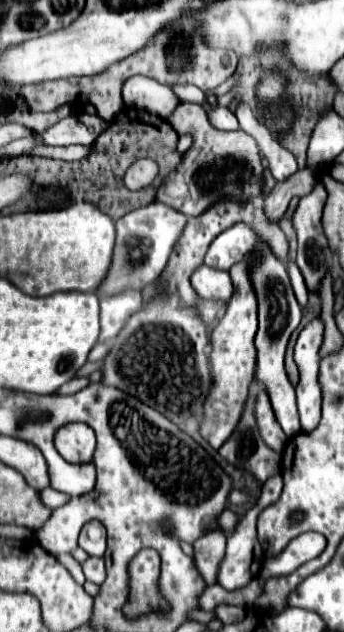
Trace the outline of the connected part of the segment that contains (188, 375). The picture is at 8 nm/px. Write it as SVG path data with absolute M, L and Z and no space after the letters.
M221 201L213 205L203 215L189 219L181 239L177 241L169 263L161 275L167 281L167 291L171 293L169 301L151 301L143 305L141 311L131 315L123 331L117 335L109 355L105 357L103 365L103 383L113 385L129 395L143 399L145 405L157 409L173 423L183 423L191 415L203 413L203 401L207 397L209 387L209 359L205 355L205 347L209 343L209 335L205 325L195 317L193 303L197 293L193 291L189 277L191 273L203 263L207 247L211 241L225 231L227 227L247 221L255 227L259 235L269 243L271 251L285 261L289 253L289 243L283 231L277 225L269 225L263 217L263 211L257 209L253 203L245 207L235 201Z

